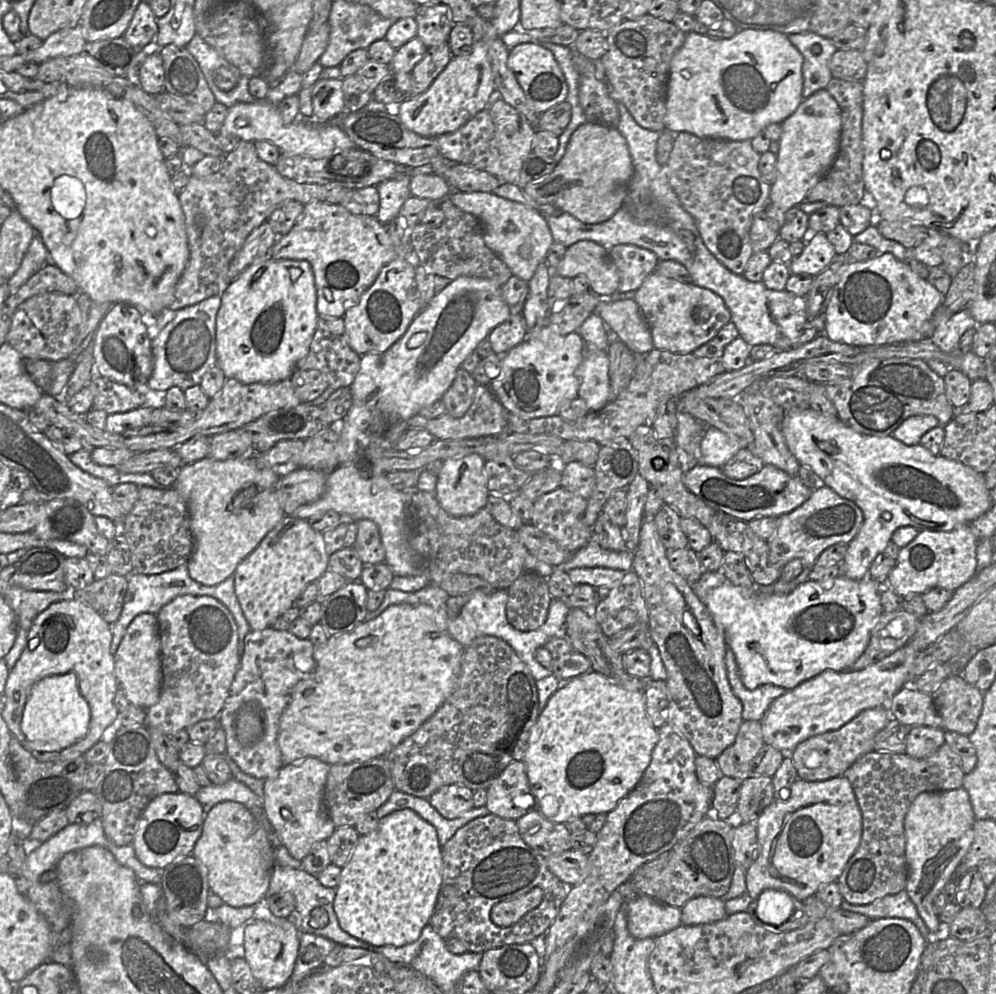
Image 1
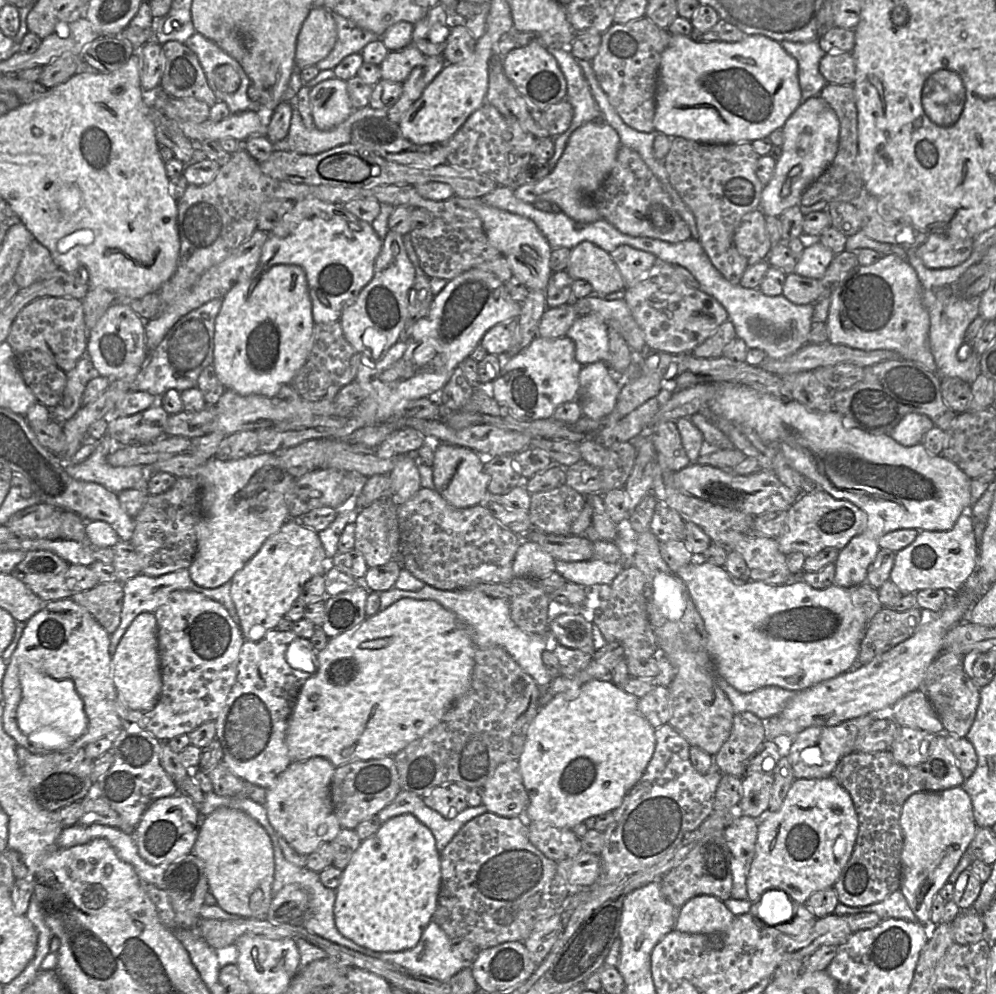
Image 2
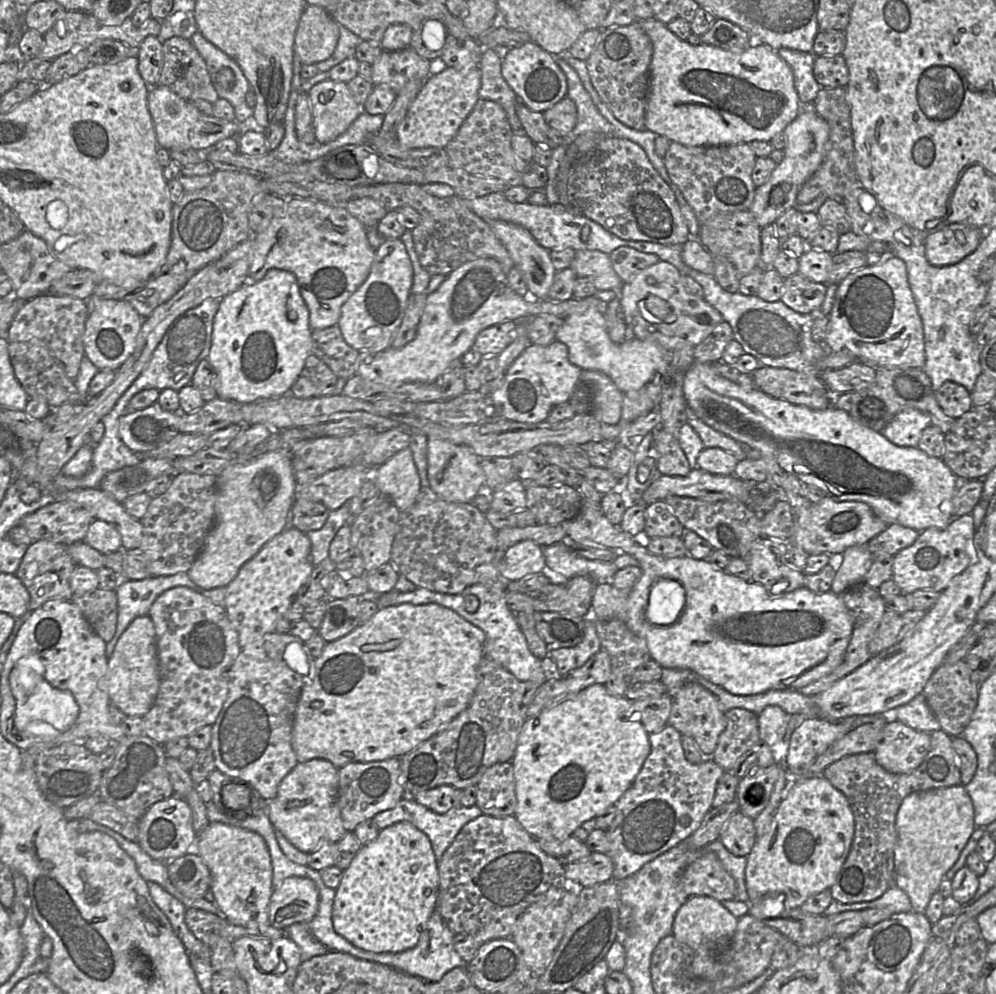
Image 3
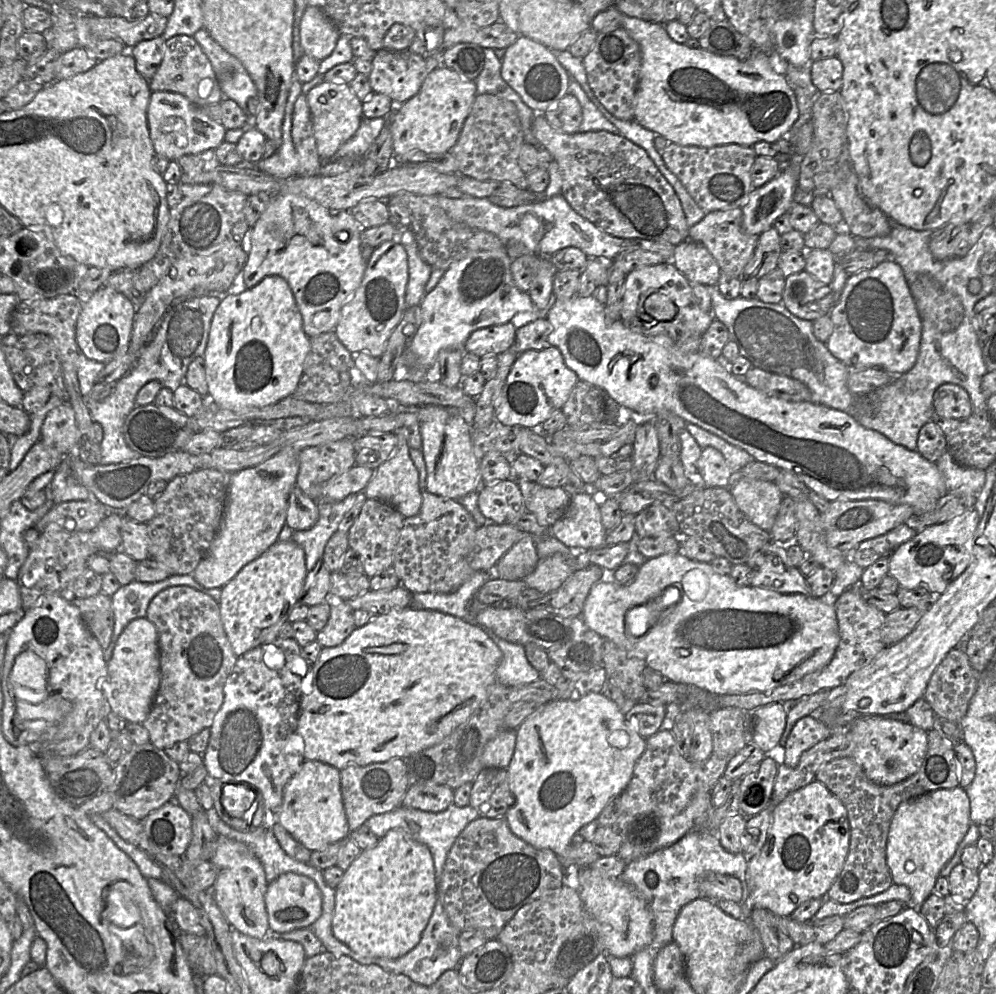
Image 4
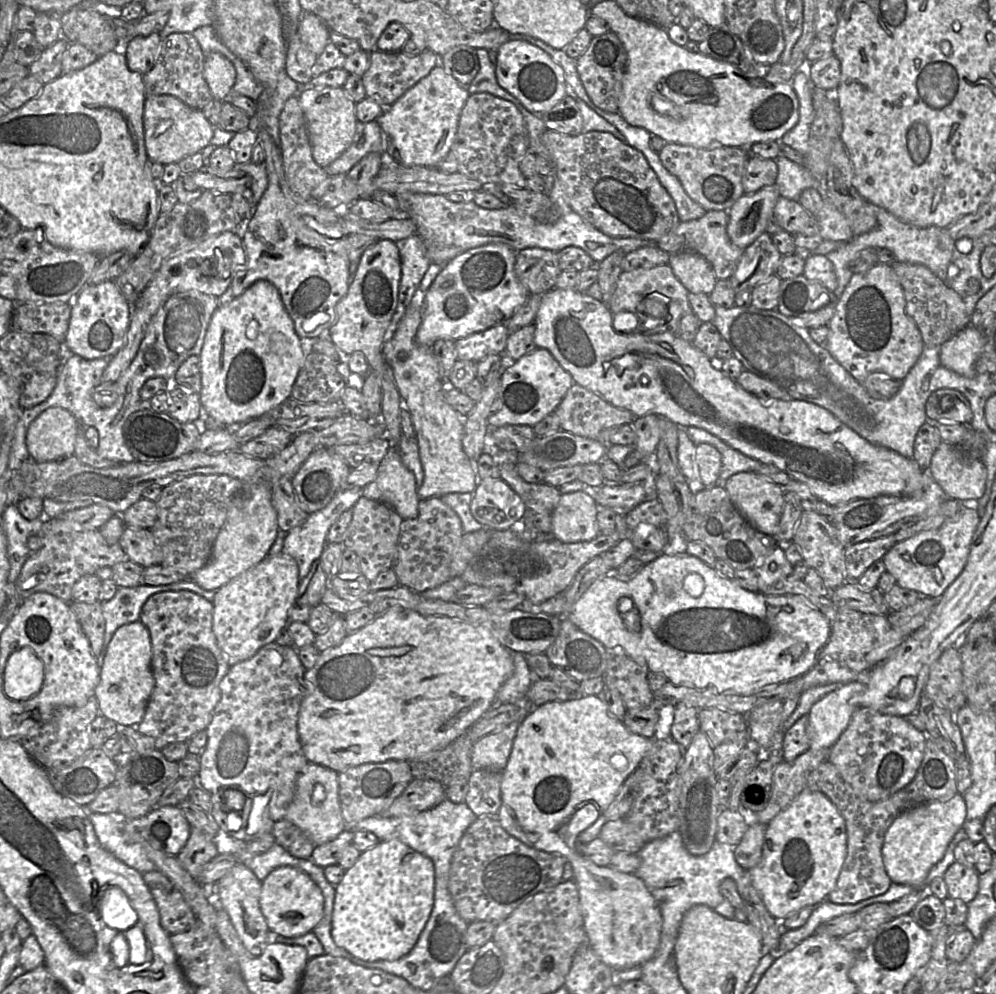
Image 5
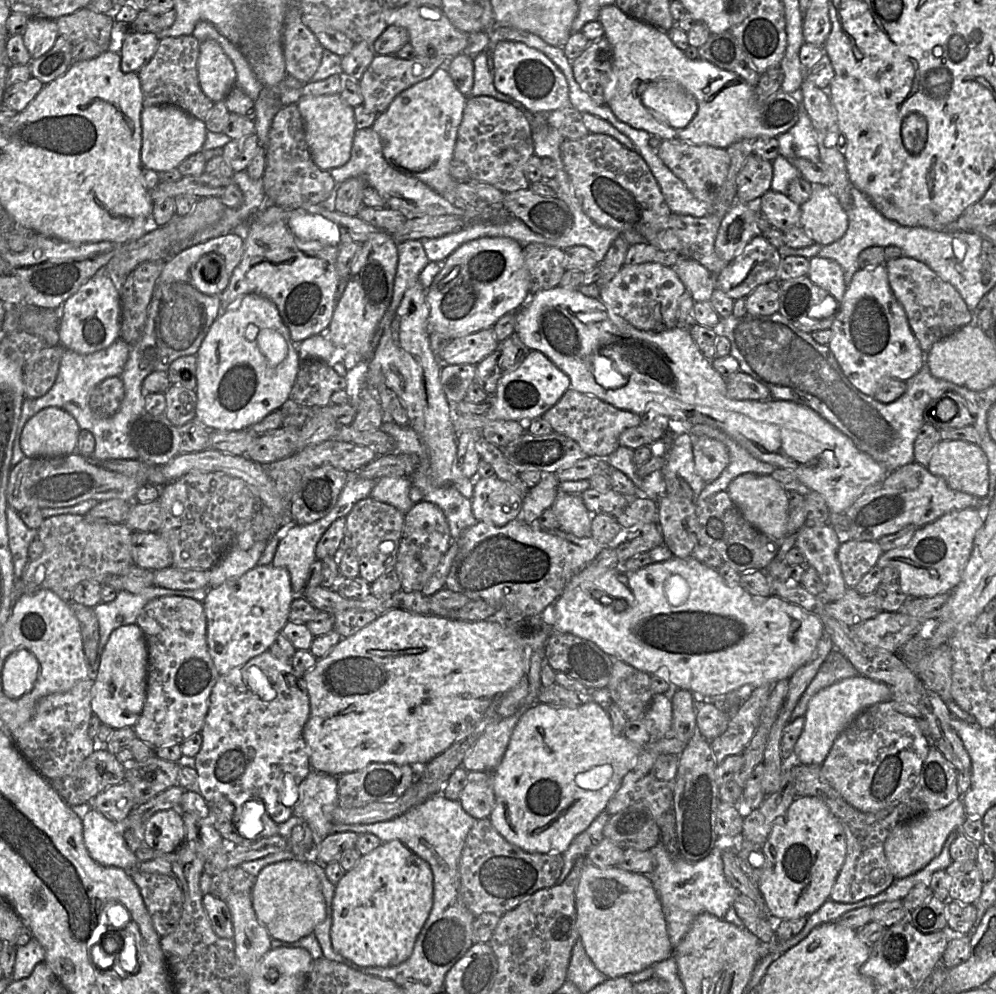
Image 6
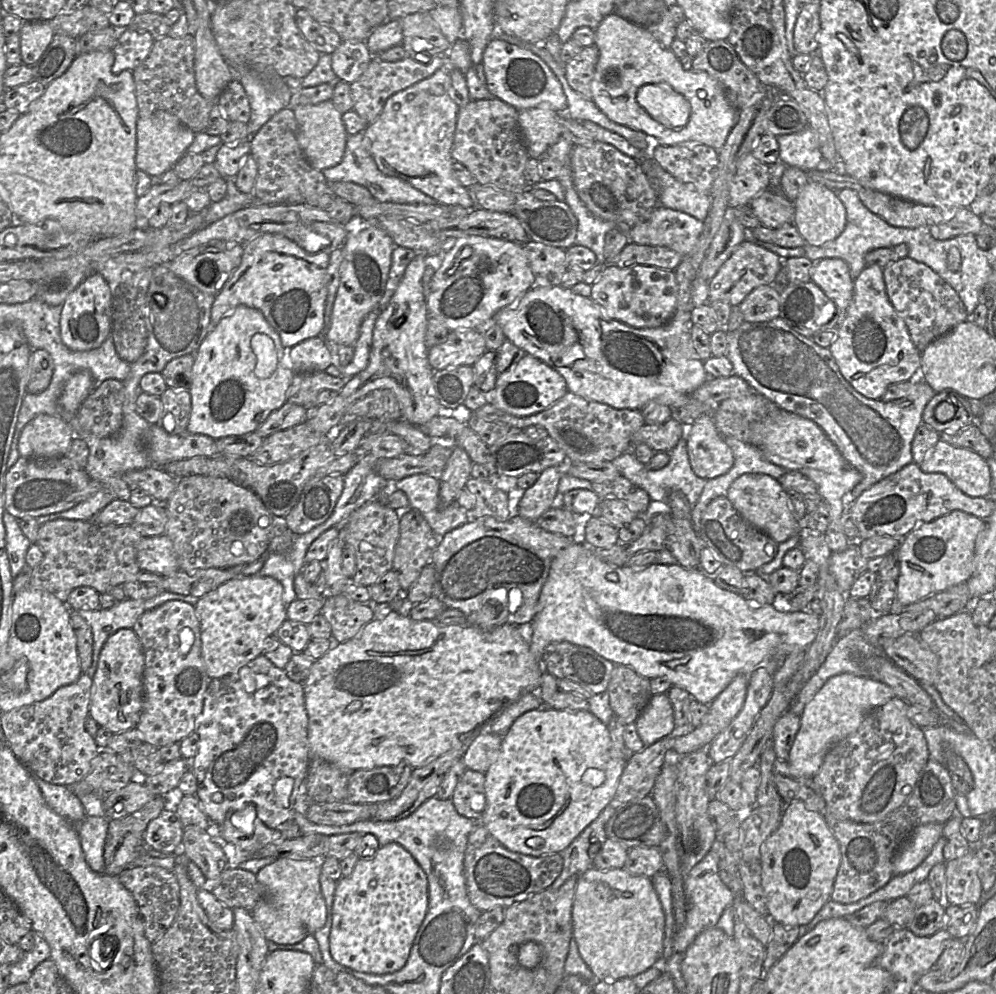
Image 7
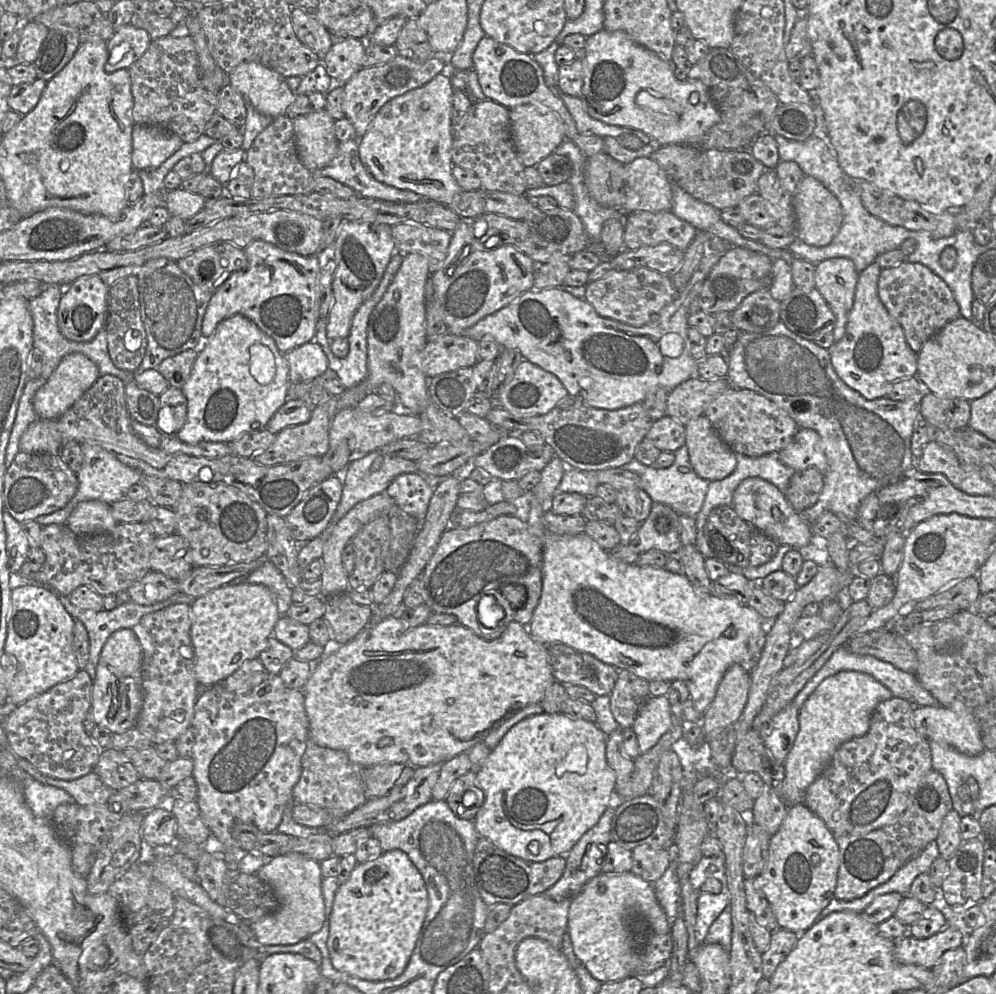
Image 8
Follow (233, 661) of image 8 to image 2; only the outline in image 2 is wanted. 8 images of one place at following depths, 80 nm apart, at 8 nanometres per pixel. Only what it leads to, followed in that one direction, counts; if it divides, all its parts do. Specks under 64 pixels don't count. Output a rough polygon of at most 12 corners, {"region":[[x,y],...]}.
{"region":[[289,518],[231,579],[244,639],[276,629],[324,575],[318,533]]}

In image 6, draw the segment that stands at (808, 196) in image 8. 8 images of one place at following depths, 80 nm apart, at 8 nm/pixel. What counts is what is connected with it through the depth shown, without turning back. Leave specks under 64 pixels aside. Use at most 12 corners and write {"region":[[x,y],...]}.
{"region":[[813,185],[799,226],[822,246],[839,240],[848,215],[827,186]]}

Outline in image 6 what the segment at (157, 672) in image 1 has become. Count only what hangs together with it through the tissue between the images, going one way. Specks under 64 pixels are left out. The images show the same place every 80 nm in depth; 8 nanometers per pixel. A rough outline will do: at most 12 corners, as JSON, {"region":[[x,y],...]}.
{"region":[[137,624],[116,629],[101,656],[91,708],[114,730],[137,723],[148,648]]}

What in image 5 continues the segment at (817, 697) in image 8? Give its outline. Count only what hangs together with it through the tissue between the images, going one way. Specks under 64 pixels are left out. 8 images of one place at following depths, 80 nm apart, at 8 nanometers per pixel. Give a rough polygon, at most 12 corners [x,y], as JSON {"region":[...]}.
{"region":[[863,680],[813,704],[809,749],[829,750],[857,709]]}

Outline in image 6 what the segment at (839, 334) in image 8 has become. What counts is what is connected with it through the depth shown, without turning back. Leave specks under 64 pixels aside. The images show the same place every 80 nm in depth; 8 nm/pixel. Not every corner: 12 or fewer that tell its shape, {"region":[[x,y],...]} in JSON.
{"region":[[810,258],[807,277],[836,304],[848,286],[838,262]]}

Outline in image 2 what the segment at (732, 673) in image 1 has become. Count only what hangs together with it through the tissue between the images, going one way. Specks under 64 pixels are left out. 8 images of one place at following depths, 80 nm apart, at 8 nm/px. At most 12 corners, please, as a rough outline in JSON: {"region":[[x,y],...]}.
{"region":[[721,677],[716,684],[735,714],[778,716],[796,693],[767,686],[741,693]]}

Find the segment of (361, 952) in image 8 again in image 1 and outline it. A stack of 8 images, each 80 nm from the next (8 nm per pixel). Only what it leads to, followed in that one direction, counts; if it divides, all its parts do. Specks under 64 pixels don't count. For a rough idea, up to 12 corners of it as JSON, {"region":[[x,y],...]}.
{"region":[[410,808],[359,835],[333,903],[374,946],[416,941],[442,883]]}

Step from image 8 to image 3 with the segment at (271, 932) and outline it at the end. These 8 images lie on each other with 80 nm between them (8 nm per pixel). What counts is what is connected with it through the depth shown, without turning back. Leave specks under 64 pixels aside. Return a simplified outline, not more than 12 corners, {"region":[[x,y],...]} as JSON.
{"region":[[288,877],[271,894],[269,925],[284,930],[316,915],[312,880]]}

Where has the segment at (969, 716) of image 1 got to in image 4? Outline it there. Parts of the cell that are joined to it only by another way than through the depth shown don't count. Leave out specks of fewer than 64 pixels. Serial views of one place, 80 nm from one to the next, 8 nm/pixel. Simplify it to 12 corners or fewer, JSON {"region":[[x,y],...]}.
{"region":[[960,647],[933,672],[923,694],[936,717],[957,725],[979,674]]}

